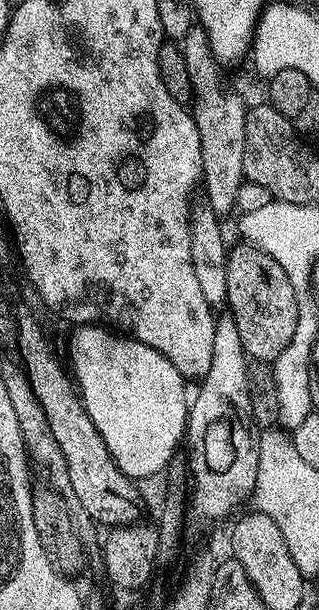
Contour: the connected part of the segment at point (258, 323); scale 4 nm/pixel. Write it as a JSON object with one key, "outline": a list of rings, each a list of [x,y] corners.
{"outline":[[[245,242],[229,249],[227,300],[236,331],[245,352],[253,361],[273,362],[294,338],[298,324],[297,296],[290,278],[272,256]]]}

